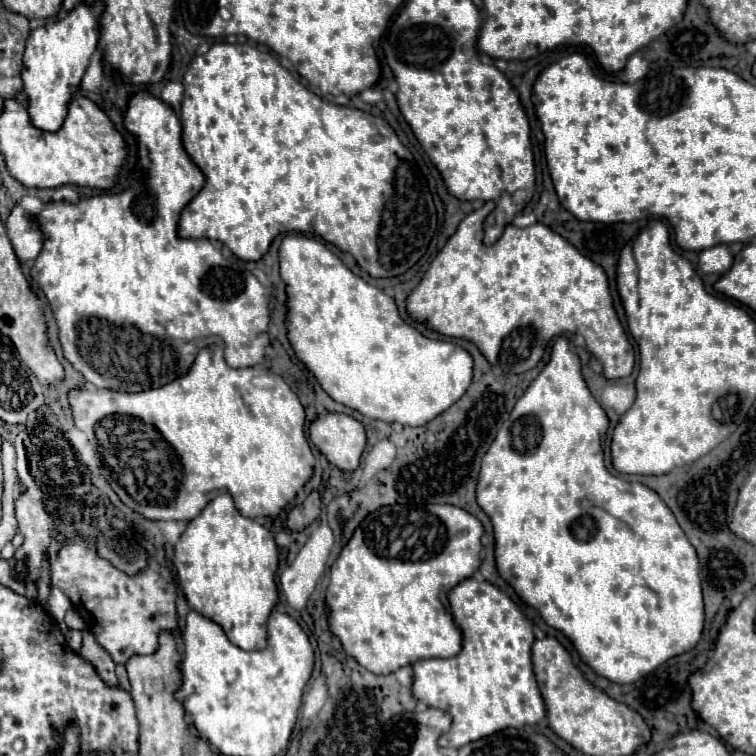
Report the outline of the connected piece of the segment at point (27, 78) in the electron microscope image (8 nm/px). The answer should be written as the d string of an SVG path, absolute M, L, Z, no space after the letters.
M102 3L94 5L78 5L68 17L58 21L48 21L38 29L30 31L24 51L24 69L22 83L24 95L28 103L28 115L32 125L40 131L58 131L68 115L68 103L74 93L80 89L80 81L90 65L92 53L98 45L98 15L102 13Z

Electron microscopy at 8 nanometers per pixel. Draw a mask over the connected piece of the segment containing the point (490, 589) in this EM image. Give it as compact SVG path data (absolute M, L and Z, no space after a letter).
M464 579L448 593L448 601L452 607L452 615L456 625L462 629L464 643L462 651L450 659L422 659L414 663L414 683L412 693L418 701L428 707L444 709L452 715L452 727L438 741L440 747L464 747L476 739L488 737L506 727L524 727L534 725L546 717L546 705L540 695L534 669L532 669L532 643L534 631L532 621L518 609L518 605L498 587L486 581Z

